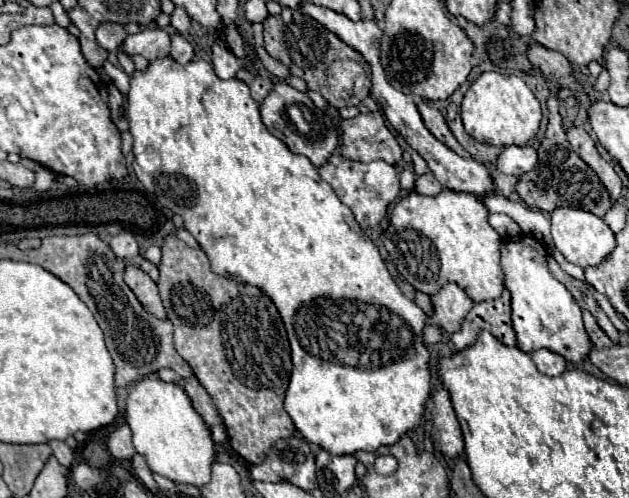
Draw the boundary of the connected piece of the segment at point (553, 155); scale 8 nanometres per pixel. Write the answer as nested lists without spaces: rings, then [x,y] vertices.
[[[551,92],[551,96],[547,98],[547,110],[549,110],[549,124],[547,124],[545,136],[541,140],[541,146],[537,148],[539,162],[531,172],[527,172],[519,178],[519,182],[515,186],[517,194],[529,208],[553,212],[559,206],[569,206],[569,208],[589,210],[595,216],[603,216],[611,208],[613,202],[611,202],[605,186],[597,178],[597,174],[573,152],[571,144],[567,142],[565,128],[561,124],[561,116],[559,116],[557,92]]]

